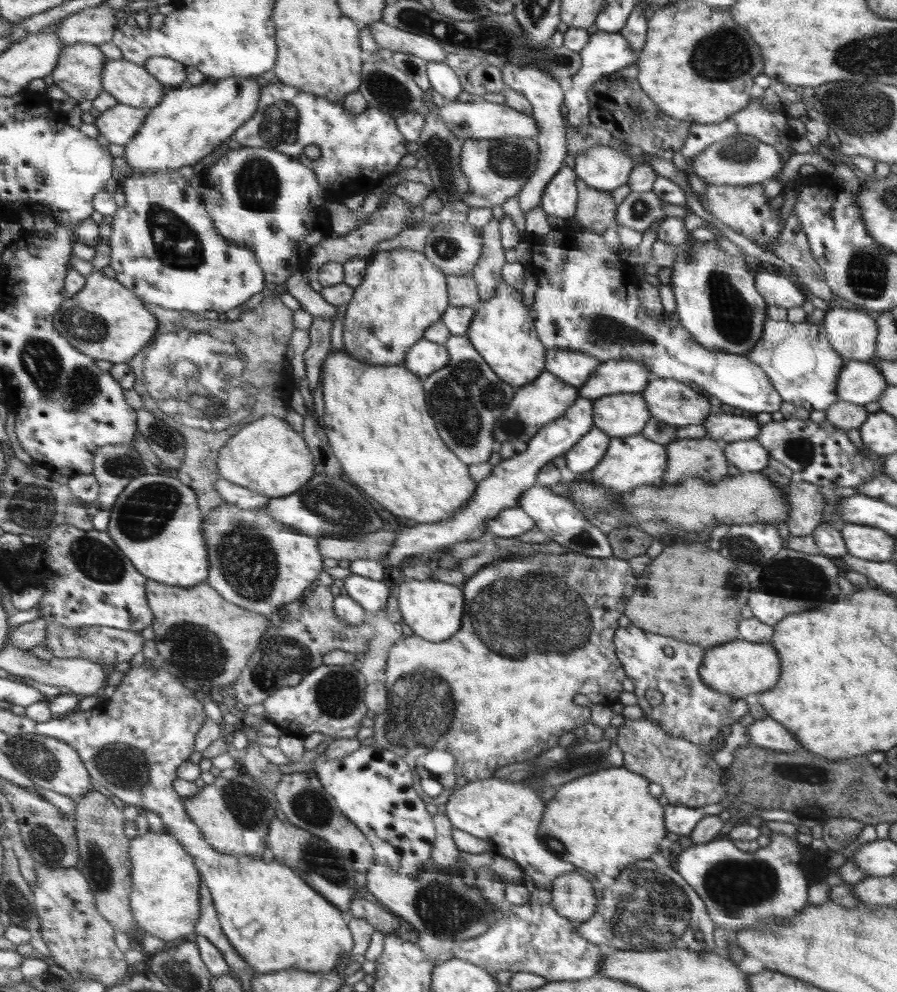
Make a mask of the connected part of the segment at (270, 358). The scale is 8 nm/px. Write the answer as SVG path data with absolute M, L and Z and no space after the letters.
M277 295L265 297L259 305L244 312L238 320L211 320L210 318L202 318L200 314L196 312L178 312L178 310L168 310L168 308L162 308L158 304L146 303L146 308L156 313L158 319L162 321L160 330L158 330L158 337L146 347L144 351L141 351L136 358L132 359L129 363L134 368L138 382L136 382L136 388L144 401L144 408L152 411L156 417L161 421L166 421L171 426L175 426L177 429L181 429L182 433L186 435L186 441L188 441L188 452L185 458L184 464L179 471L179 479L184 484L190 485L199 496L199 503L201 504L202 512L205 514L205 518L212 515L212 511L216 507L222 506L228 502L225 499L225 495L220 491L219 484L223 479L221 471L221 452L229 443L230 439L233 439L240 431L247 427L250 423L262 418L262 416L274 415L277 417L284 417L284 402L286 398L284 396L284 386L280 386L284 382L283 375L286 374L286 366L288 362L284 361L284 350L289 350L290 334L294 332L294 308L290 308L290 304L286 304L286 300L281 300Z

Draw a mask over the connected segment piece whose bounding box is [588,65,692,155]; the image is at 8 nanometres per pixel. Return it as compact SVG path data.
M630 65L613 74L605 75L589 90L590 124L613 133L620 142L636 145L644 154L660 155L664 151L681 150L690 134L688 121L666 115L638 85L638 67Z

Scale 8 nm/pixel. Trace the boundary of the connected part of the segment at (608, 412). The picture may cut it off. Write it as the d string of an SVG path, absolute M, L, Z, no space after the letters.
M618 393L593 401L594 427L613 437L641 434L652 418L642 393Z

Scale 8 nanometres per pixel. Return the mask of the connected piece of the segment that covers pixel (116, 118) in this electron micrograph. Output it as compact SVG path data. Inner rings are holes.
M120 103L111 111L103 112L97 119L97 126L102 135L115 145L130 145L137 139L138 132L145 127L152 109L135 107Z

